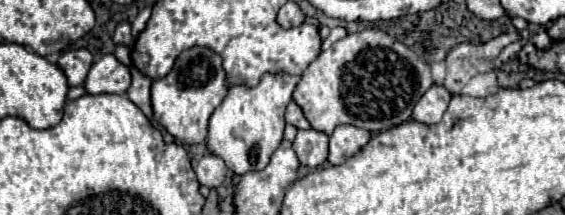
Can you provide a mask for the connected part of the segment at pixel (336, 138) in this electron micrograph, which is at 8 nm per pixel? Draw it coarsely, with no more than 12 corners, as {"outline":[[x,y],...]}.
{"outline":[[338,126],[330,136],[330,164],[342,164],[370,140],[370,132]]}

